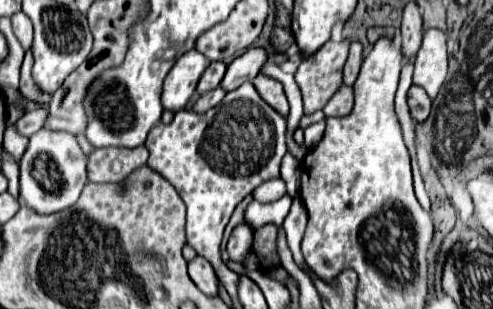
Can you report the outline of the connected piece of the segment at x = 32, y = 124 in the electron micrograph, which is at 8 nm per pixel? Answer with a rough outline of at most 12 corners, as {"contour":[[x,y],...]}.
{"contour":[[46,110],[26,112],[16,130],[30,138],[42,128]]}

